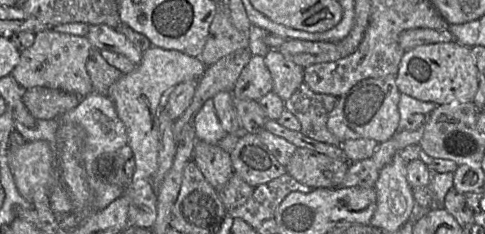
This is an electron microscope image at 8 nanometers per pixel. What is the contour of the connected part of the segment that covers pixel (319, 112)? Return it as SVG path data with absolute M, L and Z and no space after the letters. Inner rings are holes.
M302 83L293 95L284 101L285 110L291 112L301 124L301 133L319 142L340 146L341 141L328 129L330 112L336 105L333 95L315 93Z

